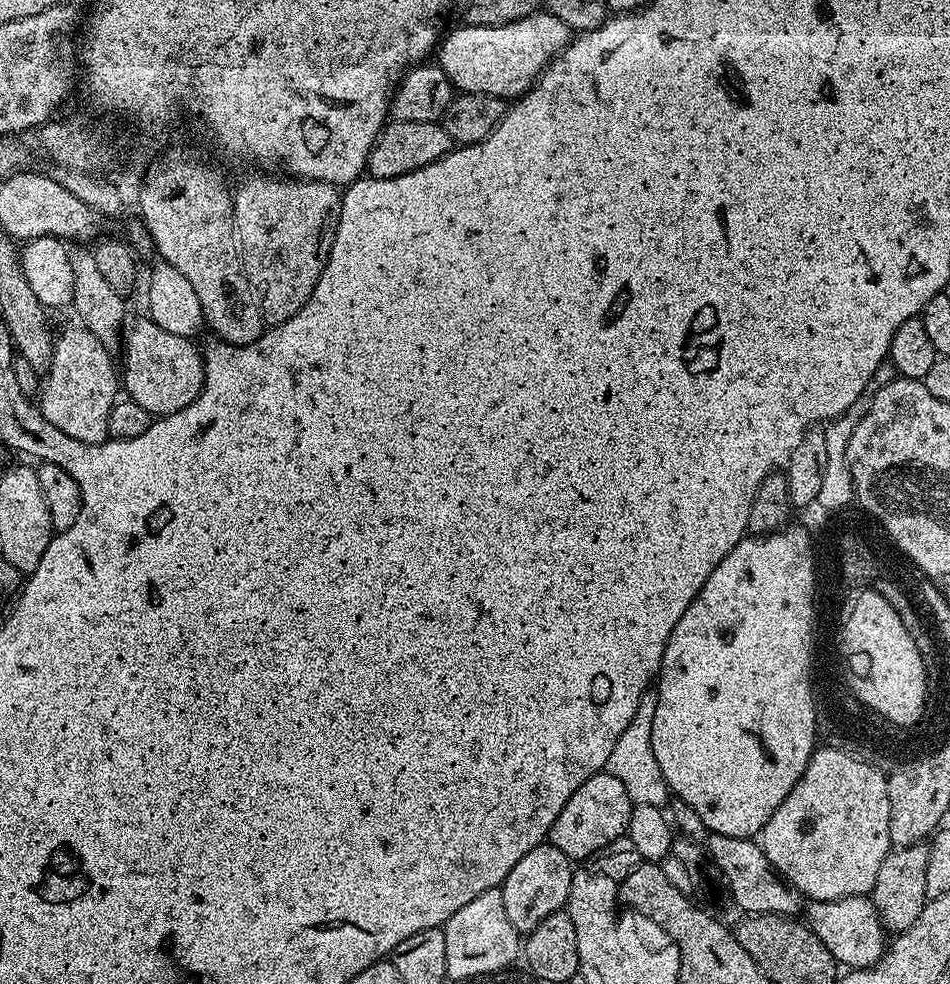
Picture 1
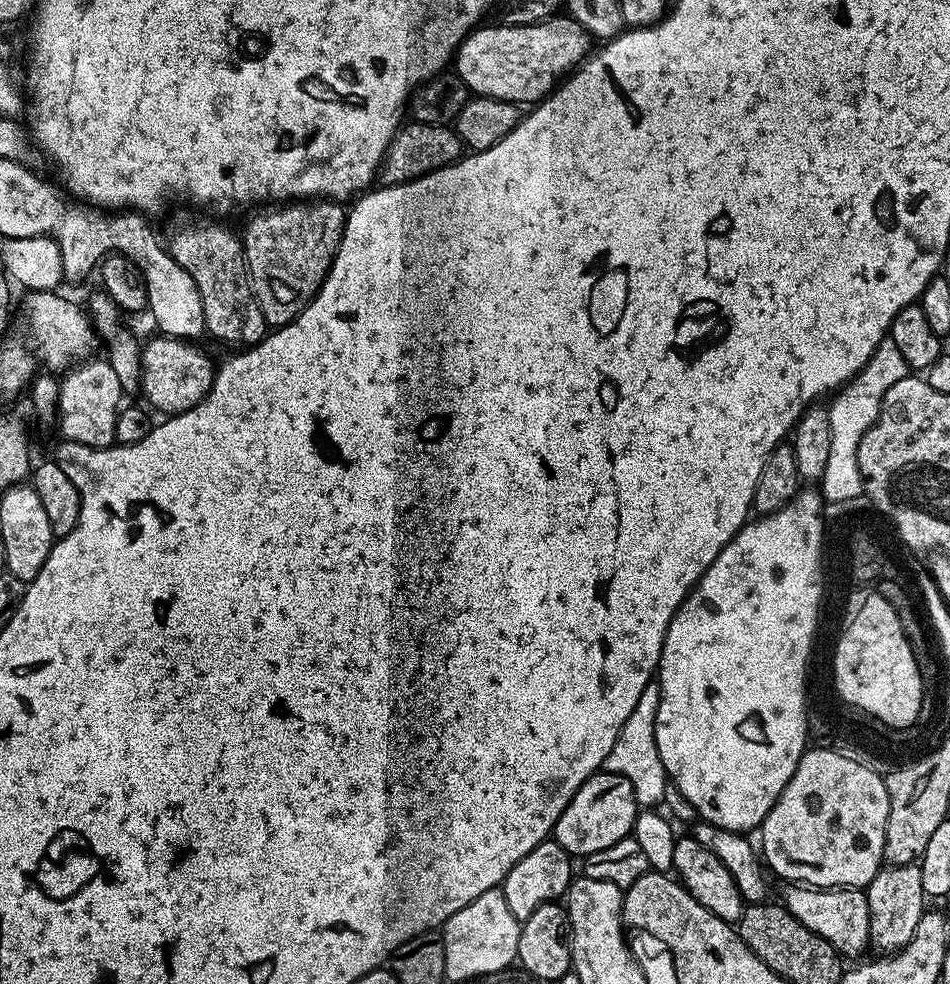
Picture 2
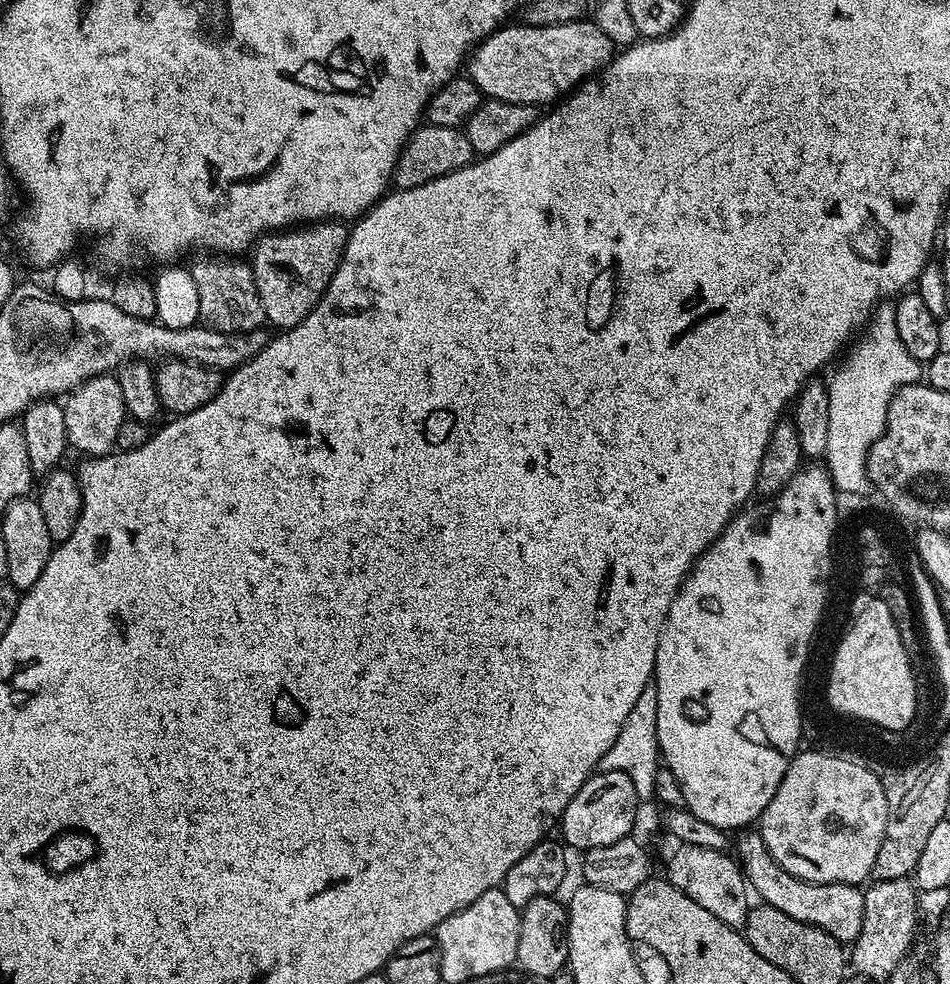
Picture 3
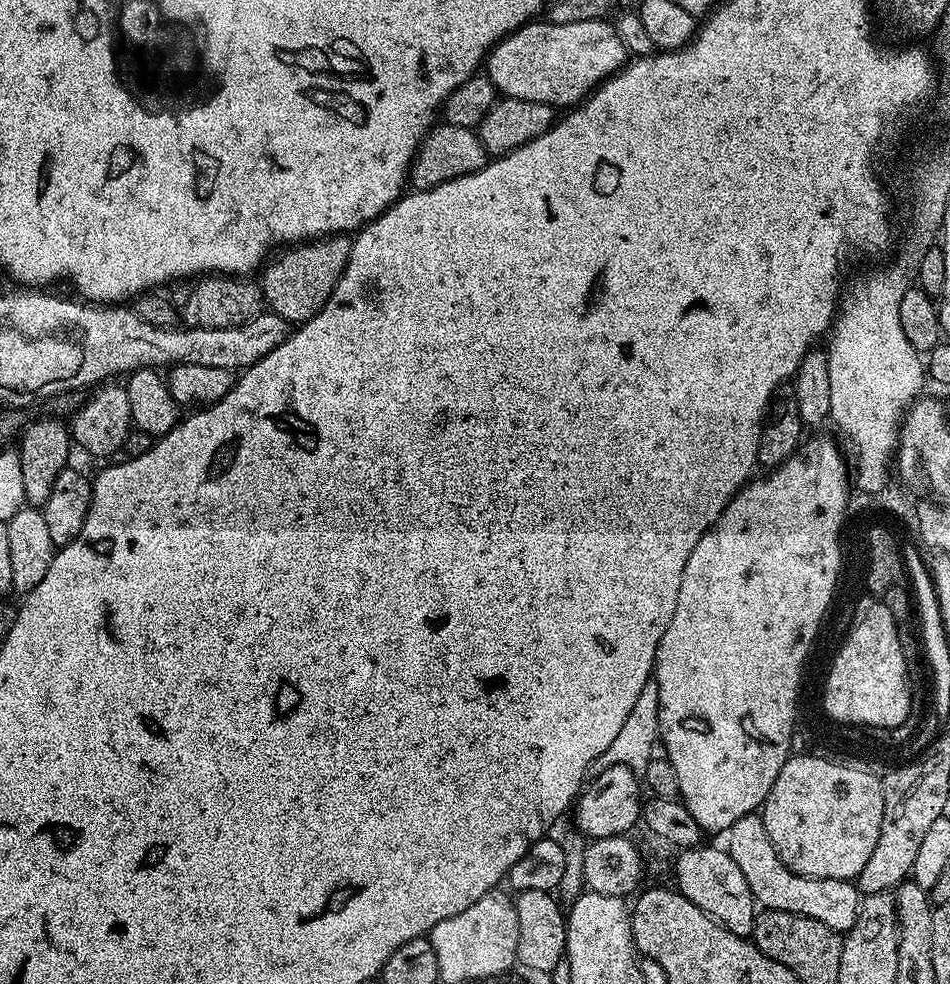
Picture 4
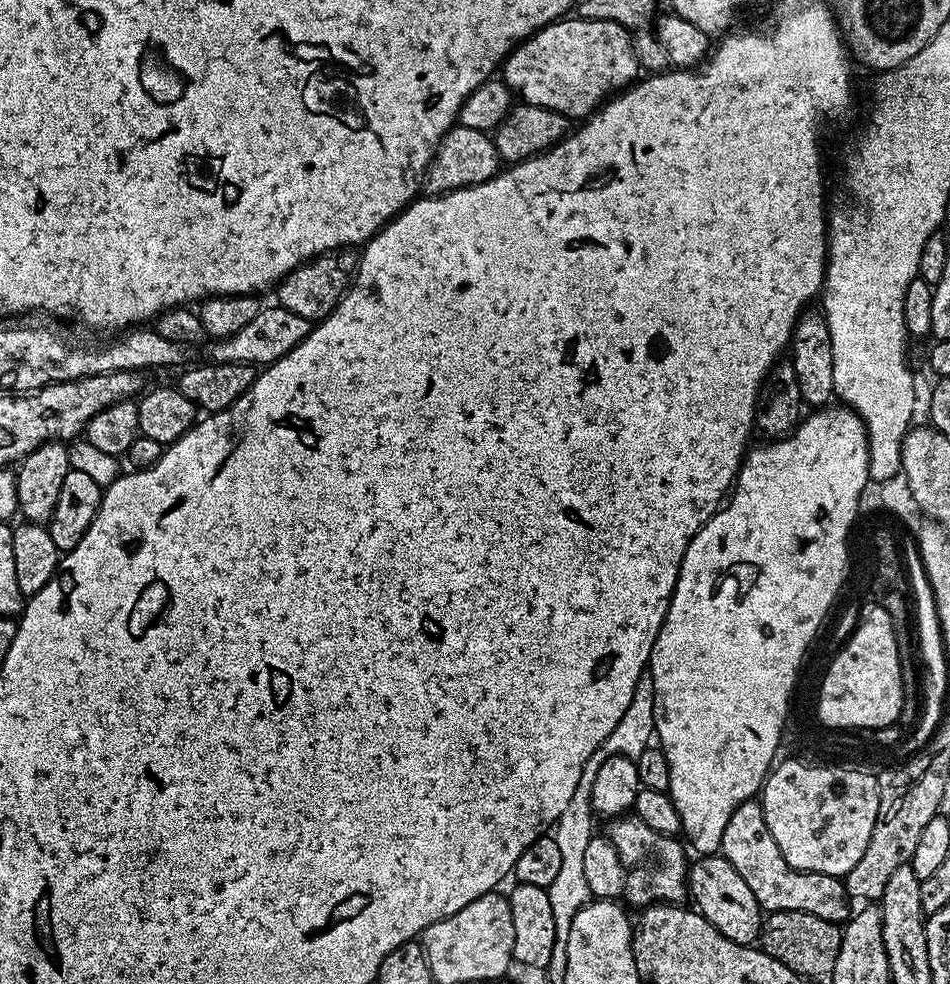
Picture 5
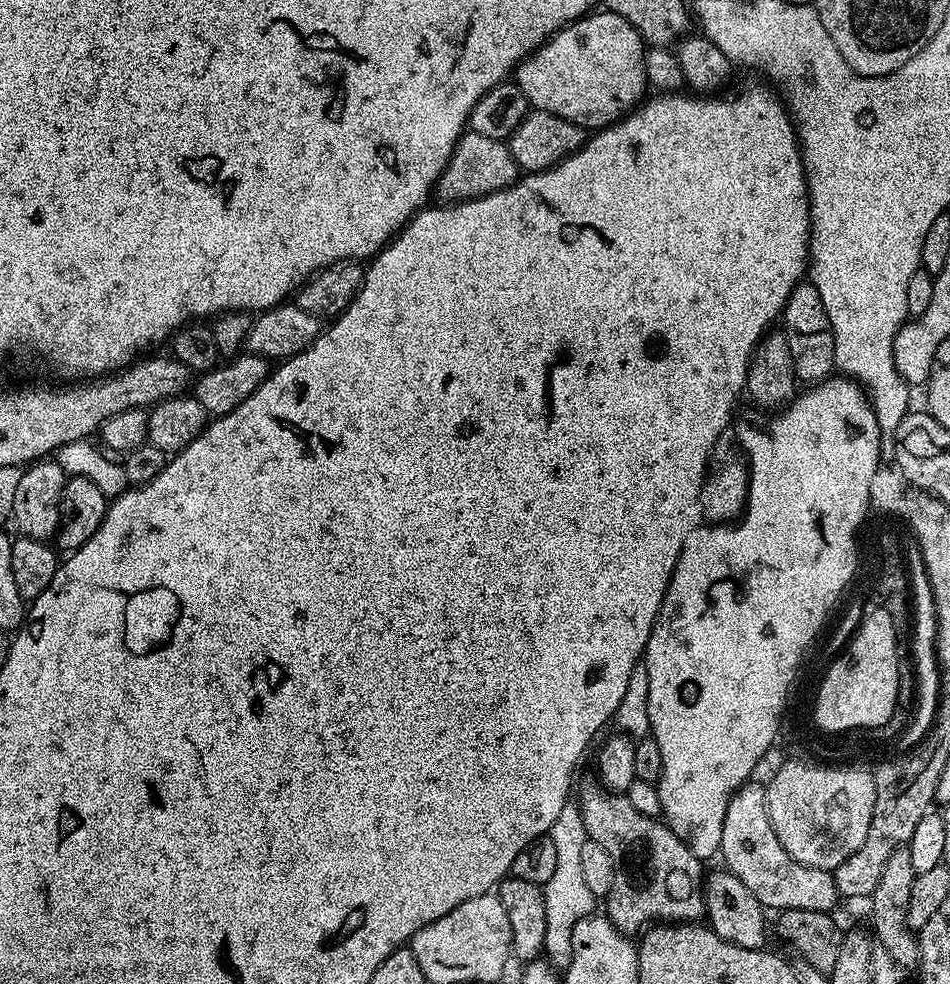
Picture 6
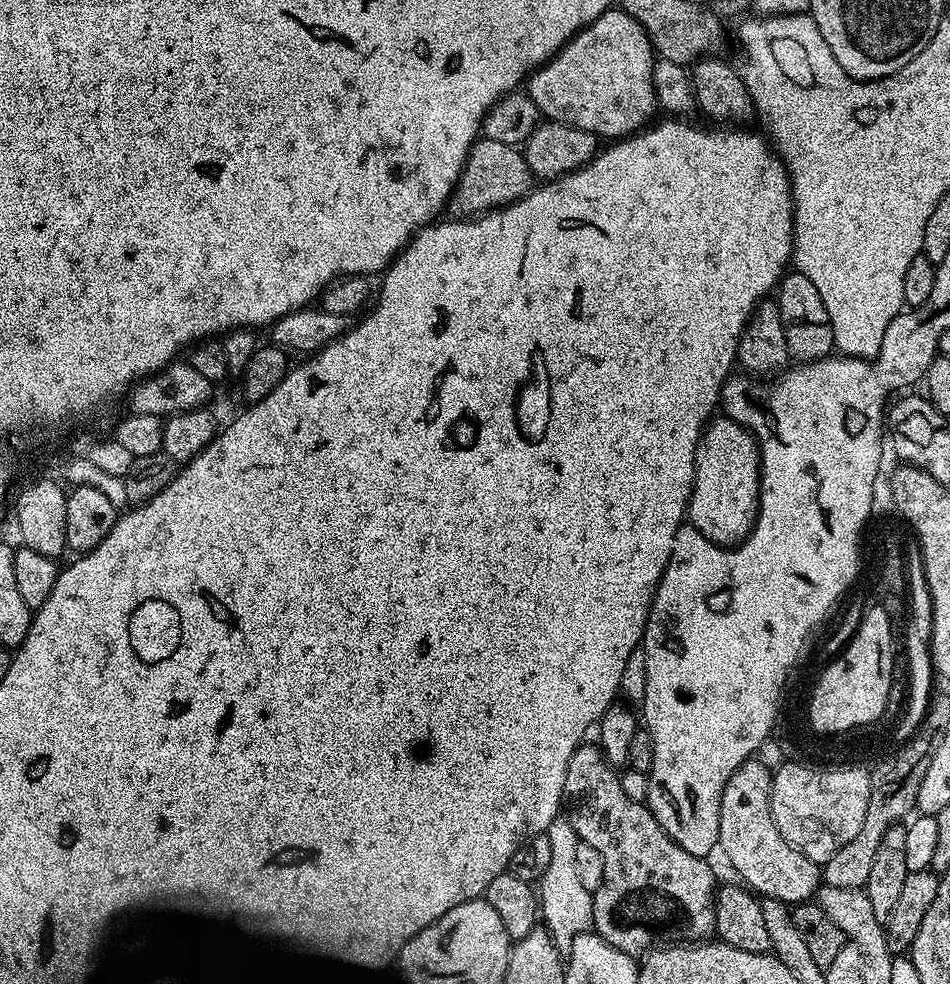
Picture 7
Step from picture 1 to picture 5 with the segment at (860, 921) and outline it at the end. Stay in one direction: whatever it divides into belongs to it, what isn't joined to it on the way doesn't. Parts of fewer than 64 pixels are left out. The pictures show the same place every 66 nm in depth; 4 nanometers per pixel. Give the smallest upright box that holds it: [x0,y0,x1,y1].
[719,799,850,925]

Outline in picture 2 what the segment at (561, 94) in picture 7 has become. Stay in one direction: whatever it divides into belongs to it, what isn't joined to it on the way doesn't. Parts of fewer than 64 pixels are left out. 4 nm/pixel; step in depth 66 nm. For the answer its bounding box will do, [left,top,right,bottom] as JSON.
[454,14,594,106]

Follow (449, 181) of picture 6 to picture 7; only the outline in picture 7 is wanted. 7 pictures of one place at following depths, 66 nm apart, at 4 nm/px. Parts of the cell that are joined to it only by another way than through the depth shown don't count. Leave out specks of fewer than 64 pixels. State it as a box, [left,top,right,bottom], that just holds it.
[446,138,534,218]

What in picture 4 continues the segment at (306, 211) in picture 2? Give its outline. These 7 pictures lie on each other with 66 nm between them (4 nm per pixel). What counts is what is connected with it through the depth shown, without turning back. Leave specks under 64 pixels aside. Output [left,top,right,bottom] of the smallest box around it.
[262,234,352,326]

